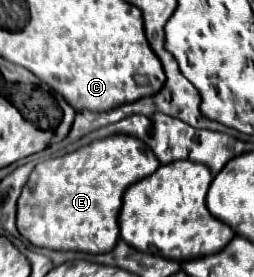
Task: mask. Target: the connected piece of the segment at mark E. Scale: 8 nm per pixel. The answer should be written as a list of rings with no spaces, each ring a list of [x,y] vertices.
[[[112,134],[66,156],[44,160],[36,164],[18,198],[18,230],[34,246],[104,254],[120,238],[118,212],[126,188],[158,168],[160,162],[152,150],[128,134]]]

